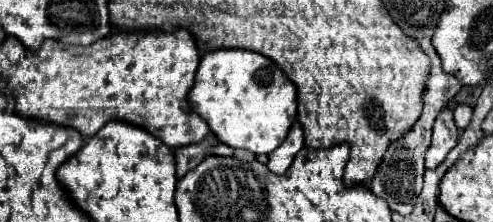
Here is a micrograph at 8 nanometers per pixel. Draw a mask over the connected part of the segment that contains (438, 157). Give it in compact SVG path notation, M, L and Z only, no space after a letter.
M443 109L439 117L435 119L433 143L429 151L425 153L425 169L435 169L447 157L447 153L457 145L457 137L459 135L457 135L457 127L453 121L453 111Z

